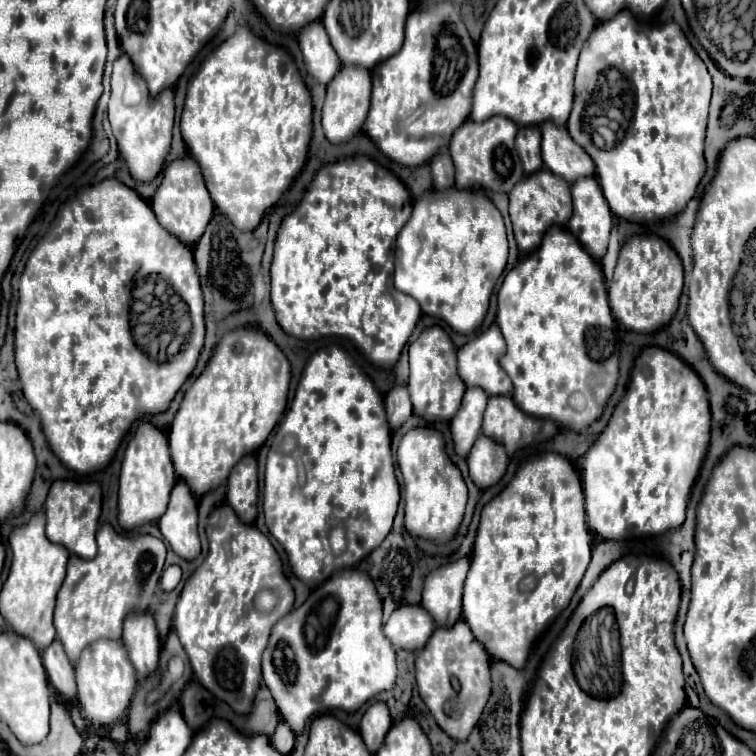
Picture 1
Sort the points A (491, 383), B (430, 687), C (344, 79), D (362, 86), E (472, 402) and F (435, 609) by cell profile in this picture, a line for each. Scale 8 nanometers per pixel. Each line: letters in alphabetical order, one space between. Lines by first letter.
A
B
C D
E
F

